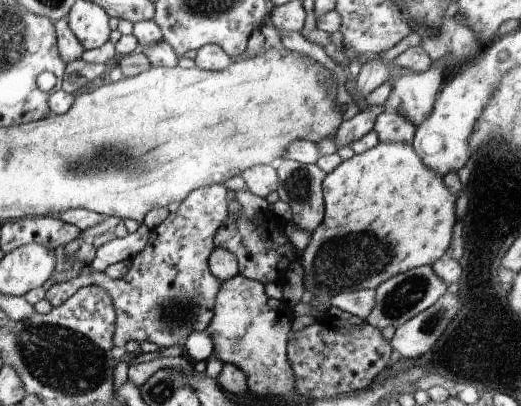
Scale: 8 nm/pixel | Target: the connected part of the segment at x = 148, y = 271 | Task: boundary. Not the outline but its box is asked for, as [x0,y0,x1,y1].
[45,184,230,349]

